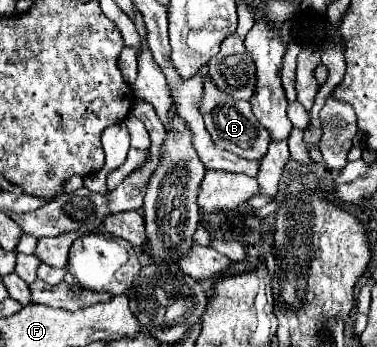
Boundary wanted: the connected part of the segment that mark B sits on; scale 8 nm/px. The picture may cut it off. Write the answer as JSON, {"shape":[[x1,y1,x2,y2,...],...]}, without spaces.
{"shape":[[202,66,198,70,198,74,204,80,204,94,202,94,202,100,200,100,200,112,204,116,206,130,210,132,214,144,224,148,224,150,230,150,230,152,234,152,238,156,244,156,246,160,260,160,268,150,270,134,266,132,266,128,262,128,262,124,258,124,256,116,252,114,250,102,234,100,226,92,218,90,216,84,208,76,208,66]]}

